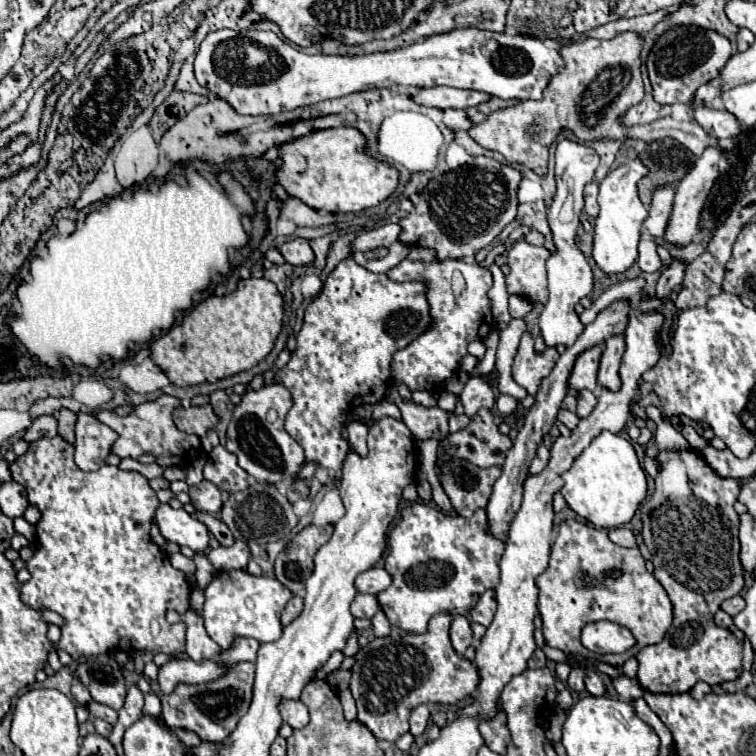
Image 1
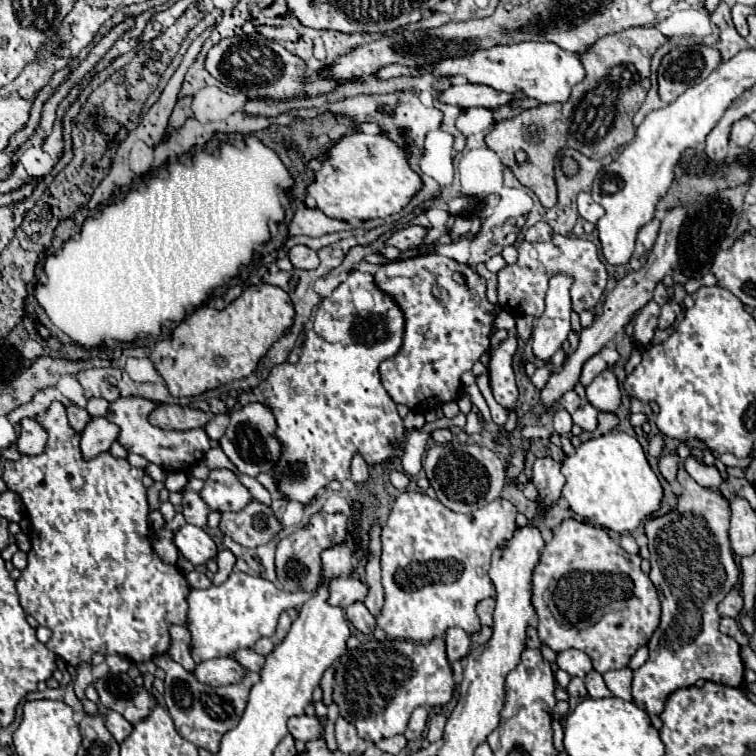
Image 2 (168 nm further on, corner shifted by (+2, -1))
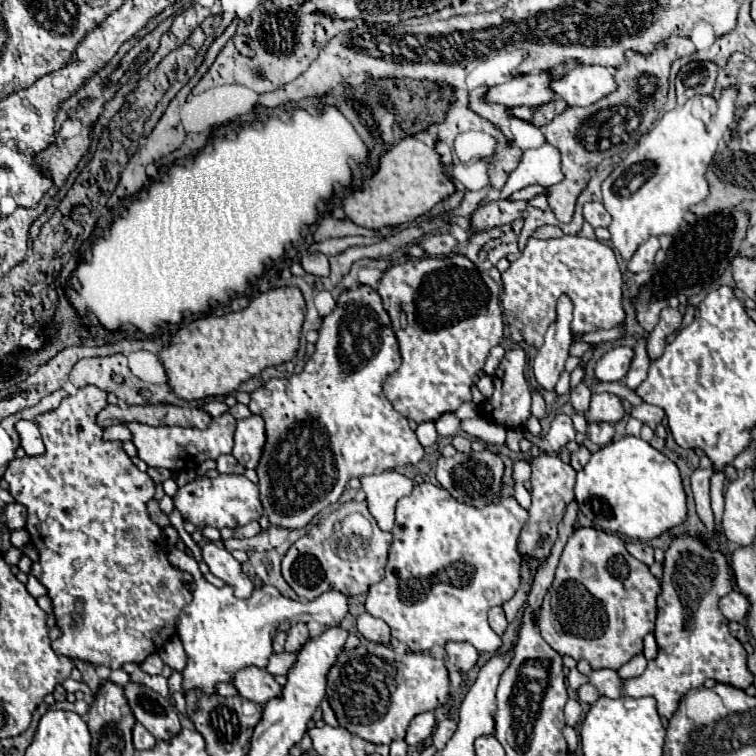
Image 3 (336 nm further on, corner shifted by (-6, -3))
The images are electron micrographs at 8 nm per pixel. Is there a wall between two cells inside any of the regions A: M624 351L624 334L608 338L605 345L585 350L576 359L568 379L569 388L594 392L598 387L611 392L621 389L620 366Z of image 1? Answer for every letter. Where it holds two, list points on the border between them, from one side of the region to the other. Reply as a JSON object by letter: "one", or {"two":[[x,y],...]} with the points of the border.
{"A":{"two":[[604,345],[596,373],[596,383],[598,386]]}}

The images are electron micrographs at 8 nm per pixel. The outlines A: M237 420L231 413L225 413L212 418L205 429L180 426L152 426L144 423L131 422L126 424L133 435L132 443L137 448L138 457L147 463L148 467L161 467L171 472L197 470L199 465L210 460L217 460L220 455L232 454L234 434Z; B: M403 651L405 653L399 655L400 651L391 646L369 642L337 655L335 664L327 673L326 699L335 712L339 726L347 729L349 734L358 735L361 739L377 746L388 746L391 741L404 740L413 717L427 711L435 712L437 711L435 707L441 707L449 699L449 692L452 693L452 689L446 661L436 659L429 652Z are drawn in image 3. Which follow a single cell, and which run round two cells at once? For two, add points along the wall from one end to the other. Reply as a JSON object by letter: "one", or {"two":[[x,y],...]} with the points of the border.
{"A":"one","B":"one"}

